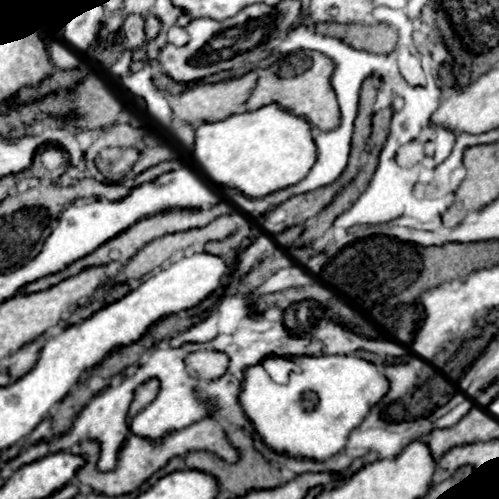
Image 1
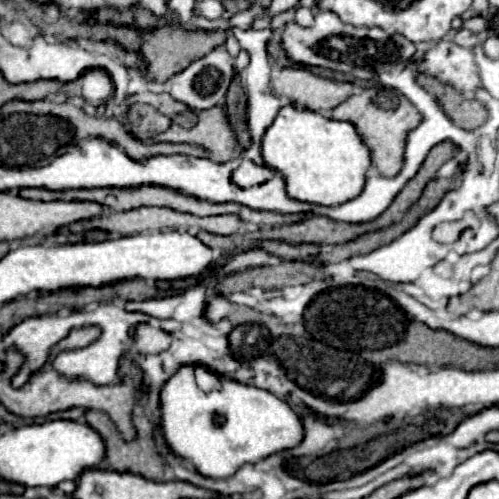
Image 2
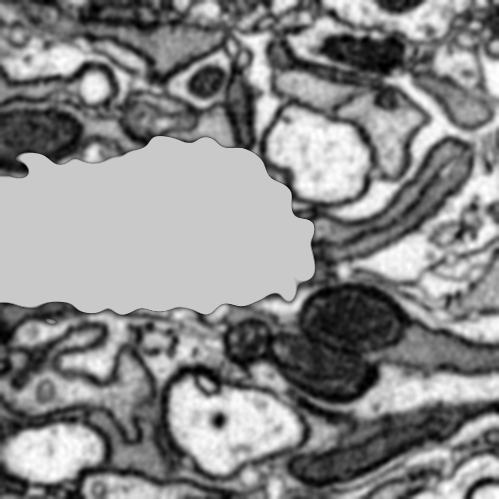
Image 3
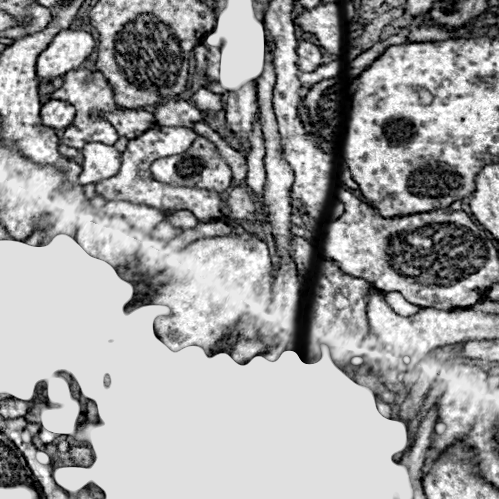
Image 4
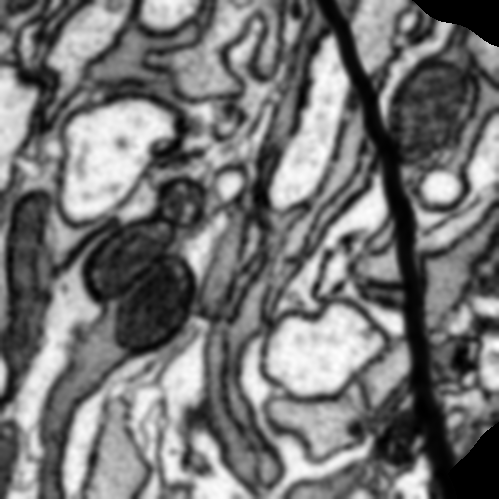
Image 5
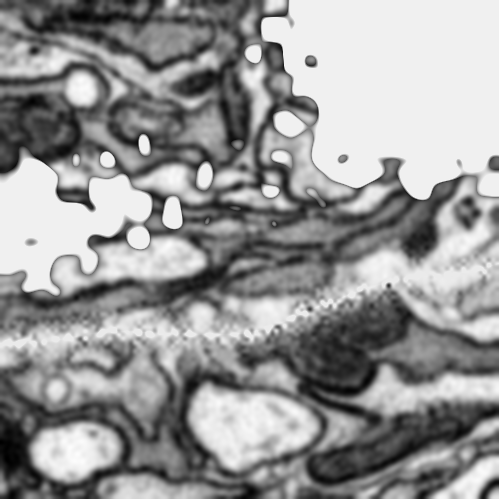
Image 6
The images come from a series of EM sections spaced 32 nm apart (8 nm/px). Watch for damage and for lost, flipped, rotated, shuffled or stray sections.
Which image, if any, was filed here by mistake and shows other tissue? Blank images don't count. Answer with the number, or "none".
4

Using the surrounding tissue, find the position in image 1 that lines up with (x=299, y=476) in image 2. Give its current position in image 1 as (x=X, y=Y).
(x=405, y=418)

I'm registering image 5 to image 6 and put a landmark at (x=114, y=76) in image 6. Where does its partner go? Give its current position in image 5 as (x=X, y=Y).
(x=437, y=221)

